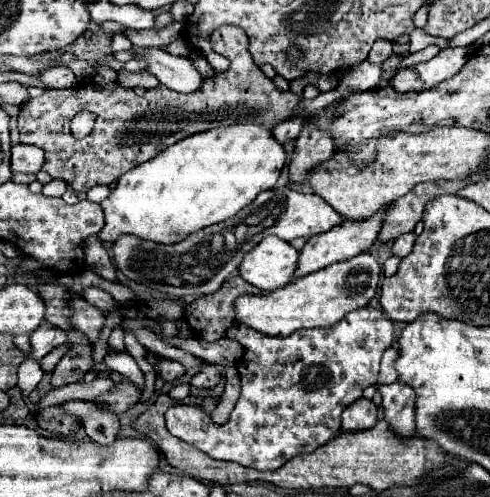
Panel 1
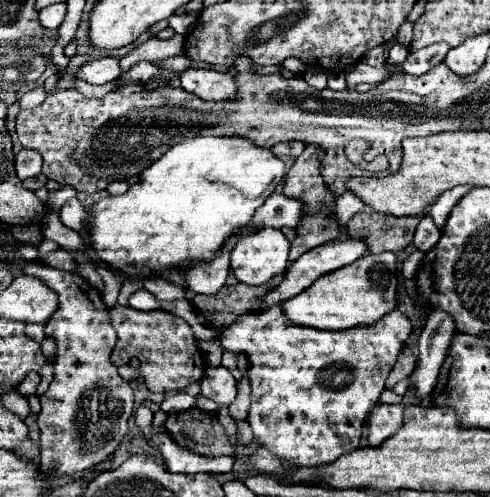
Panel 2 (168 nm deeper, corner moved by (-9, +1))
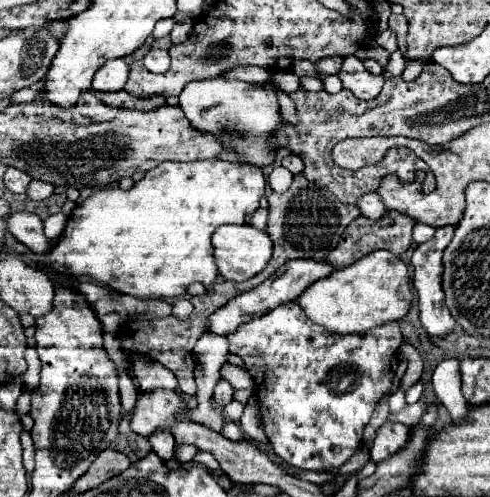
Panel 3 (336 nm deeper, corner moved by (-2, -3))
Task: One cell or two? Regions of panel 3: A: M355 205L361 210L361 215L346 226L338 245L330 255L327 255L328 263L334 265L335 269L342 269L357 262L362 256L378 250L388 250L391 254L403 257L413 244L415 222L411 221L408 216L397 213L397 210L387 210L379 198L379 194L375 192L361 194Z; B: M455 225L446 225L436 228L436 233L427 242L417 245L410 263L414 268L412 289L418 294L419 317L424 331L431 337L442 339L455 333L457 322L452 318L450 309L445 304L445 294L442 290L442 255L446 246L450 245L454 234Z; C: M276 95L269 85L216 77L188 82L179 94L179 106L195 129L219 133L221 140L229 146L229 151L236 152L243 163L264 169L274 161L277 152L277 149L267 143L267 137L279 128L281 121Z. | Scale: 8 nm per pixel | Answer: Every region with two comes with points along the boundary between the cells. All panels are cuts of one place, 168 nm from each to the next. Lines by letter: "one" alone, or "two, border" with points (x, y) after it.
A: two, border (389, 211), (373, 219), (366, 215), (361, 215)
B: one
C: one

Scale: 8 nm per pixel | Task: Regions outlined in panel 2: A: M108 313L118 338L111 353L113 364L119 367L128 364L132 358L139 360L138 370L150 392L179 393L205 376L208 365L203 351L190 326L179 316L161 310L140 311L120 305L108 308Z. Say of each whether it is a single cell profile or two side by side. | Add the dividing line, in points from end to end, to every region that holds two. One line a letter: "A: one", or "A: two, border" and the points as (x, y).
A: one

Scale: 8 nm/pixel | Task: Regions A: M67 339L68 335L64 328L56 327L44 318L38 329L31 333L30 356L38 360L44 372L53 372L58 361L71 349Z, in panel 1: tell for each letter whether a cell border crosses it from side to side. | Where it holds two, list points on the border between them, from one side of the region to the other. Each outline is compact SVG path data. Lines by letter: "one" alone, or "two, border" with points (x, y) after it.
A: two, border (66, 343), (53, 348), (39, 362)

